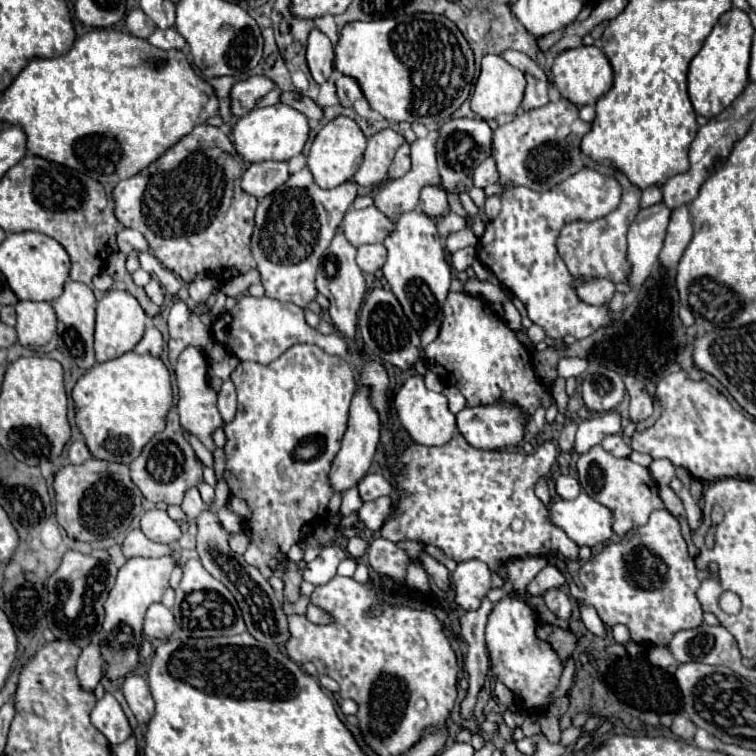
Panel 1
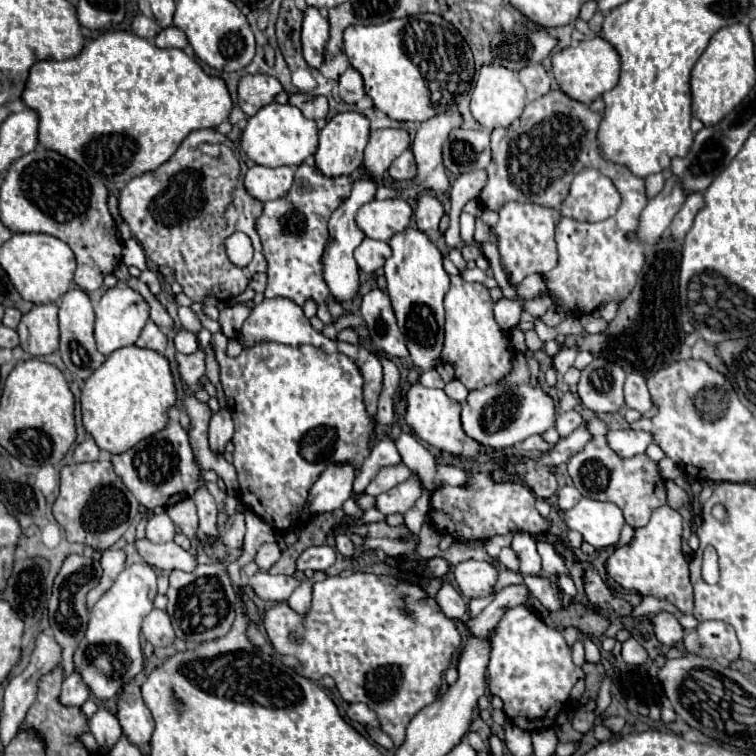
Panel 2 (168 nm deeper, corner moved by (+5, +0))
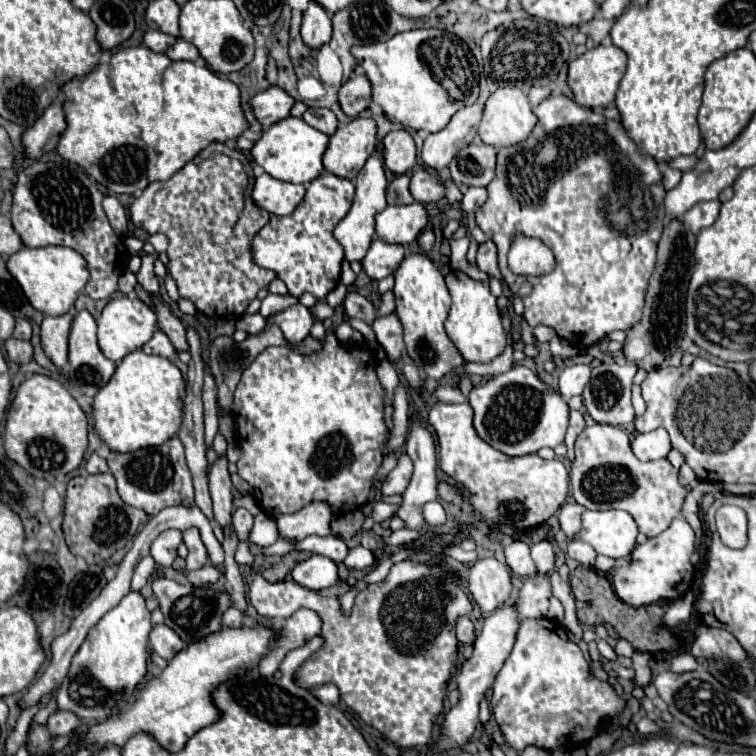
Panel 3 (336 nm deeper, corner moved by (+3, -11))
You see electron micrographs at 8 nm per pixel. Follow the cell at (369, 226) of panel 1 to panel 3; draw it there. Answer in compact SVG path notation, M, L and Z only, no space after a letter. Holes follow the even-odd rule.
M414 202L408 206L386 206L386 210L374 216L376 236L388 244L412 244L416 236L426 228L428 214L424 204Z

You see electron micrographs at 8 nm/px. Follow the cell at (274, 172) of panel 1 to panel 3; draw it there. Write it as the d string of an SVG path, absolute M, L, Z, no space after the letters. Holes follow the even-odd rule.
M262 174L256 178L254 190L252 190L252 200L256 206L268 210L270 214L286 216L286 214L294 212L298 202L304 198L304 192L306 192L306 188L302 184L282 182L268 174Z

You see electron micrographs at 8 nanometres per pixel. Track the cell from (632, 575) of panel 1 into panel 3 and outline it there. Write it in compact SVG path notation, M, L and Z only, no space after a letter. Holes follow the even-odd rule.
M676 518L668 530L664 530L662 534L658 534L654 538L648 538L644 544L638 544L632 550L628 566L616 566L614 568L614 574L612 574L614 592L618 594L620 600L624 600L630 606L646 606L646 604L652 604L656 600L680 598L692 584L692 576L694 576L694 566L690 564L692 552L694 552L694 530L690 528L690 524L684 518Z

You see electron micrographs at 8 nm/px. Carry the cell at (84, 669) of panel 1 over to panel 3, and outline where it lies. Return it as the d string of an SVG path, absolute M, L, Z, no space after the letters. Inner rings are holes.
M56 710L50 718L48 718L48 730L52 732L52 736L64 736L72 730L76 730L80 724L80 718L70 712L70 710Z

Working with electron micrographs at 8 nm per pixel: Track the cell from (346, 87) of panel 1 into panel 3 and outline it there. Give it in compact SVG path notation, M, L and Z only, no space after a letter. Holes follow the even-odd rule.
M364 74L352 76L348 82L342 84L338 92L338 102L346 116L356 118L362 114L370 104L370 82Z

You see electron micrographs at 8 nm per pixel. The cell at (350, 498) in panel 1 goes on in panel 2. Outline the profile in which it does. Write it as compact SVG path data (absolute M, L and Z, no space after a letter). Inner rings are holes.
M386 437L386 439L380 439L380 441L372 447L370 457L364 461L362 471L360 471L360 475L356 477L356 481L354 481L354 493L364 493L366 485L376 477L376 473L378 473L382 467L386 467L386 465L396 465L396 463L400 463L400 461L402 461L402 459L400 459L400 453L398 453L394 441L388 439L388 437Z

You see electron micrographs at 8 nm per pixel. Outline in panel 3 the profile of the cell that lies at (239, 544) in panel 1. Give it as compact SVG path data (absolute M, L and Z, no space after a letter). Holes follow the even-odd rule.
M238 508L232 516L232 528L238 536L238 540L248 540L250 538L250 530L252 530L252 522L254 522L254 516L246 510L246 508Z

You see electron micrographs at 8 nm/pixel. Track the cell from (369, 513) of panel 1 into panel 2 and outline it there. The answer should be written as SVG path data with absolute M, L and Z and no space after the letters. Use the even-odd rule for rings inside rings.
M412 473L406 481L396 485L394 489L378 495L376 507L384 515L390 515L390 513L402 513L404 515L406 511L410 511L414 507L414 503L420 499L422 493L424 493L422 481L416 473Z

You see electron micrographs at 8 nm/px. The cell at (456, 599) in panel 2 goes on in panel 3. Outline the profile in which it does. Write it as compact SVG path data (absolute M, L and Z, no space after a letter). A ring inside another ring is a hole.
M464 616L456 620L456 636L460 642L474 642L474 624Z

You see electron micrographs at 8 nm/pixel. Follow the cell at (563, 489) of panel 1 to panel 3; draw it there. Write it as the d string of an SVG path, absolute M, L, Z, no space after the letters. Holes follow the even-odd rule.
M572 500L566 502L566 504L560 508L560 514L558 514L560 526L562 526L562 530L564 530L568 536L576 536L576 532L580 530L580 516L582 516L584 510L586 510L584 506L580 506L580 504L572 502Z

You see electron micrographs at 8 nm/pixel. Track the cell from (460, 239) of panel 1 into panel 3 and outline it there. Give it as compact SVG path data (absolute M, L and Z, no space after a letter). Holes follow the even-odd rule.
M470 186L466 188L464 192L464 198L462 198L462 212L464 214L474 214L476 208L480 208L480 204L486 202L486 188L476 188L476 186Z

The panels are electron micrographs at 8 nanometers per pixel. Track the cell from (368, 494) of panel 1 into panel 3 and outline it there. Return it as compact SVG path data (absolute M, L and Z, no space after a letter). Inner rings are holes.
M402 454L402 456L398 458L398 466L396 466L396 468L386 476L386 480L382 482L382 494L384 494L384 496L402 494L404 488L408 486L408 482L410 482L410 478L412 478L412 468L414 468L412 460L410 460L406 454Z

